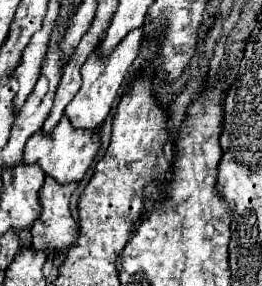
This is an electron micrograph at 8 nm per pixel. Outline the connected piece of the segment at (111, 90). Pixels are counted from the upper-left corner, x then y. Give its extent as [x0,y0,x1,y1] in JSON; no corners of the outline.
[65,27,143,129]

